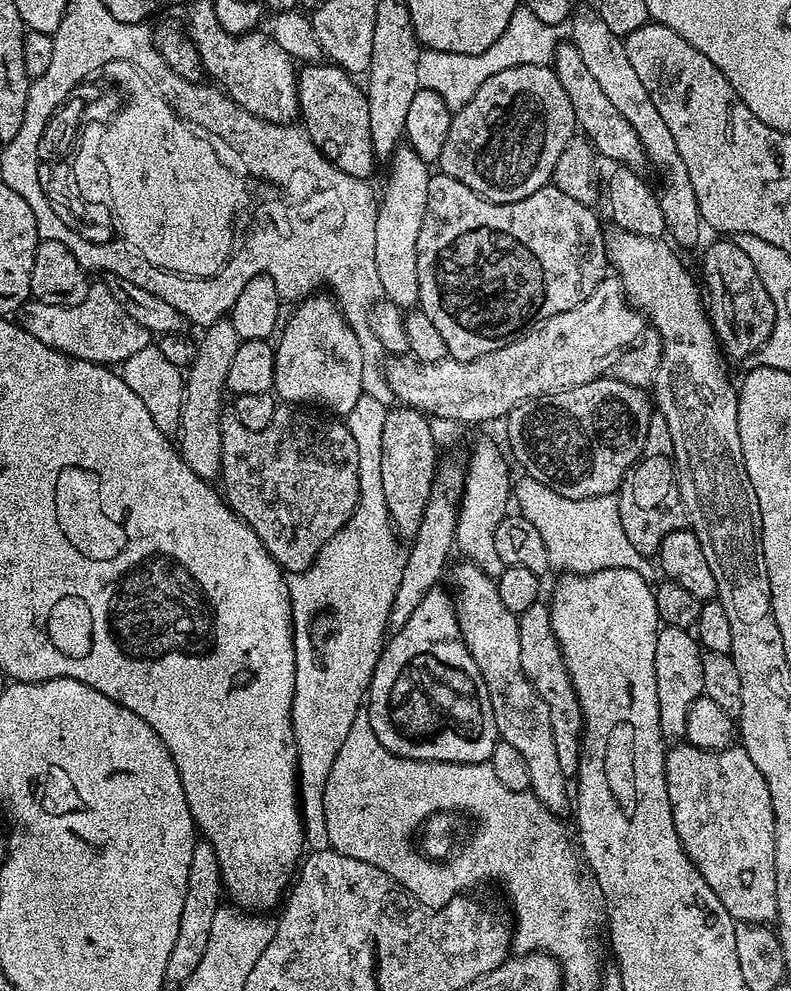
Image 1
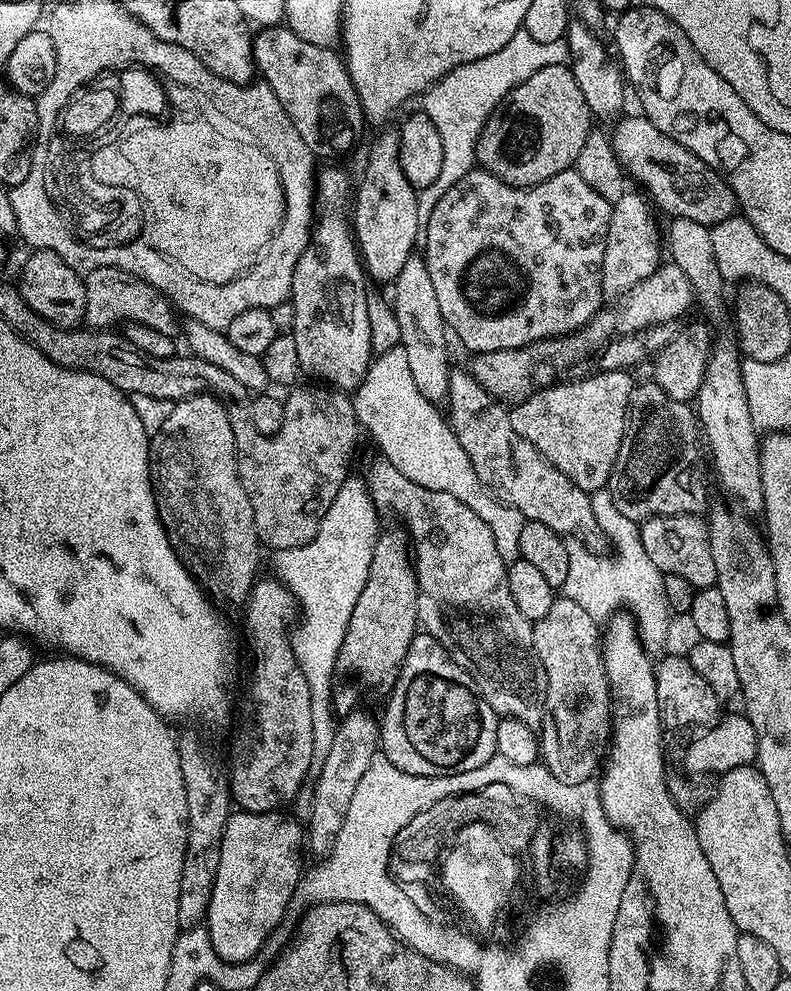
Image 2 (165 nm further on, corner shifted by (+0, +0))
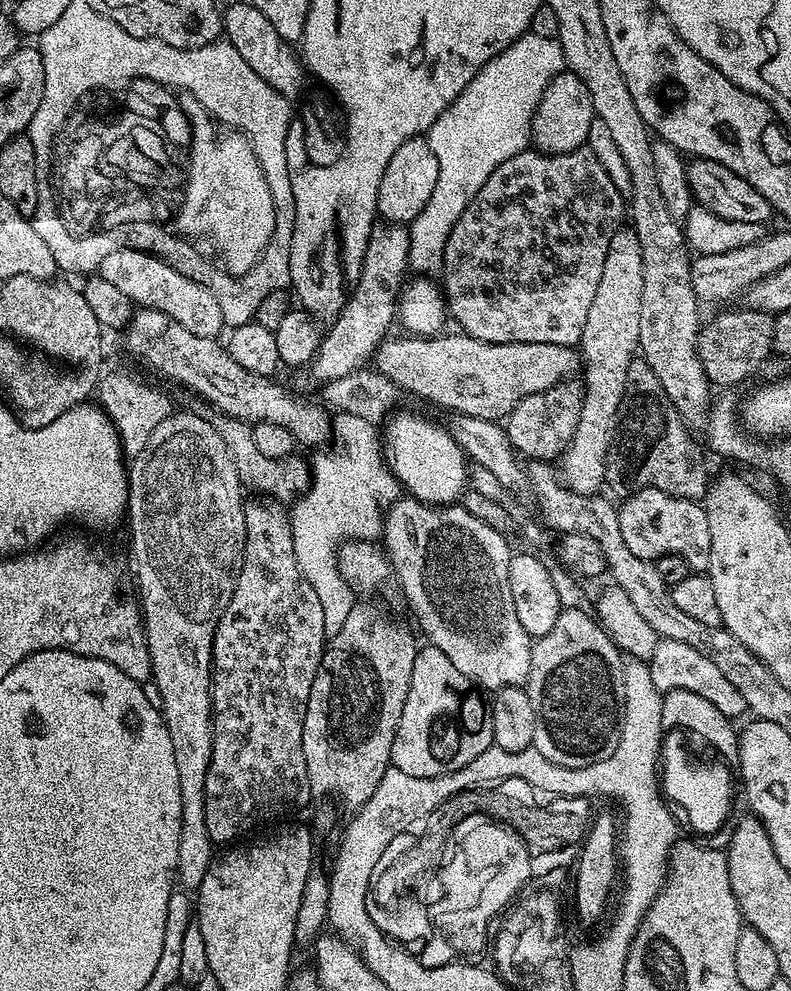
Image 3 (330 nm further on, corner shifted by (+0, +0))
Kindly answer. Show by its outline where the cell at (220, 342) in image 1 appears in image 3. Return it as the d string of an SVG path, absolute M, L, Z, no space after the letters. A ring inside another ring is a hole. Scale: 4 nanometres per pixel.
M187 410L173 411L150 434L146 446L139 456L131 461L128 468L128 507L126 509L126 524L132 527L132 564L136 567L136 576L140 579L140 596L138 603L144 618L144 637L148 640L150 662L152 663L151 683L156 683L155 695L158 697L160 715L164 717L164 724L170 730L170 742L174 742L174 766L178 766L178 790L182 794L182 826L178 838L178 862L176 863L176 878L179 887L184 890L199 889L202 878L206 878L208 867L214 859L214 845L210 834L206 830L206 774L210 770L212 761L212 647L214 634L226 606L230 606L230 598L238 586L238 578L243 566L248 543L248 521L244 518L246 503L245 489L238 478L238 470L232 461L230 450L226 450L226 442L222 442L222 434L214 430L210 420L198 418L193 412Z

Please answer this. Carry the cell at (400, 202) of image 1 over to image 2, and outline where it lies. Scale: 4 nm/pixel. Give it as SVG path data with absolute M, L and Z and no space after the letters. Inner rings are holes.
M413 254L392 282L394 294L390 297L390 307L400 327L399 347L409 359L410 374L417 383L418 390L428 401L442 404L450 393L451 370L448 370L446 338L448 327L442 318L438 298L435 297L434 282L421 255Z

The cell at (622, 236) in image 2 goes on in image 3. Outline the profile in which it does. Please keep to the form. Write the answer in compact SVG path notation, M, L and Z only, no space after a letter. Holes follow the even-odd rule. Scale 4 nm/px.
M622 226L610 238L610 250L606 254L606 262L602 266L602 282L594 294L594 303L590 306L590 318L586 318L586 330L582 330L582 338L578 351L582 357L582 391L584 401L580 404L580 422L572 442L563 456L558 460L558 475L563 485L580 495L593 495L605 487L604 471L608 461L608 451L612 449L612 439L616 436L616 421L620 415L620 403L624 401L626 386L626 370L630 370L630 362L637 355L640 346L638 321L642 319L642 246L638 242L631 227Z

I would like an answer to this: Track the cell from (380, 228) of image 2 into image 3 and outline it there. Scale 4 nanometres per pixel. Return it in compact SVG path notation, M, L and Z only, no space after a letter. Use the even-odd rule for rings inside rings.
M380 222L373 227L366 242L366 254L360 277L346 306L327 325L320 341L320 349L312 359L310 371L319 382L342 378L345 374L363 369L375 357L383 340L389 339L392 320L397 319L400 294L406 287L404 275L409 275L408 255L410 238L407 227Z

